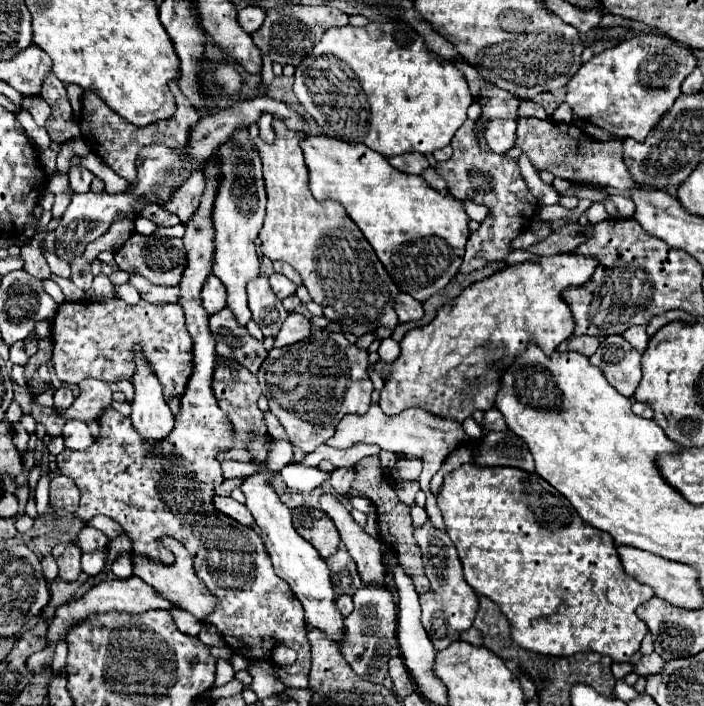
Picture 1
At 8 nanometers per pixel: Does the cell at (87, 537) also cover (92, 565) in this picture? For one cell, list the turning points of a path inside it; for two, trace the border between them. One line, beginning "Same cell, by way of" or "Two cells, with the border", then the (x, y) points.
Two cells, with the border (83, 553), (107, 549)

